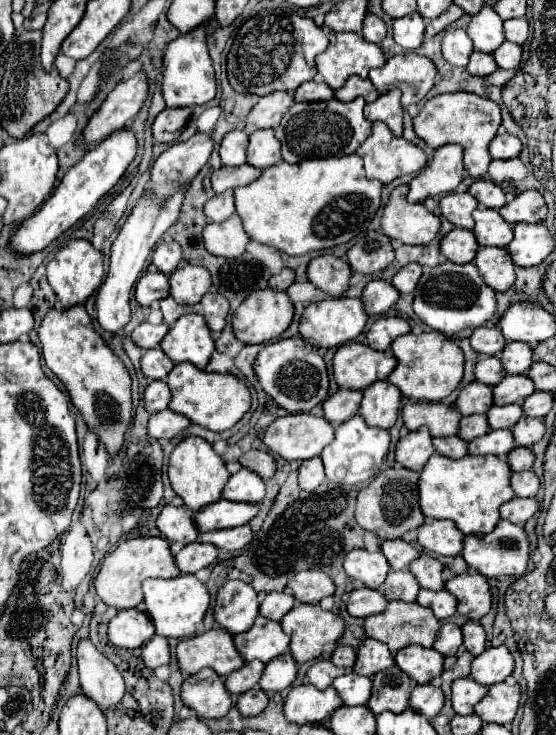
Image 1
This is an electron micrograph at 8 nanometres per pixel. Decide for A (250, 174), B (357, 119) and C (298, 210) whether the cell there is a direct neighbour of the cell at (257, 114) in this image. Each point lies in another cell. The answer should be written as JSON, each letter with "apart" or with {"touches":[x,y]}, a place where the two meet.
{"A":"apart","B":{"touches":[283,116]},"C":"apart"}

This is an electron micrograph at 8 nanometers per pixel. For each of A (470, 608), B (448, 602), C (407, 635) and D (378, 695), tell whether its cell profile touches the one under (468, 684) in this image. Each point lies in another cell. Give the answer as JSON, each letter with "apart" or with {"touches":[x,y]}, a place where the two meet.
{"A":"apart","B":"apart","C":"apart","D":"apart"}

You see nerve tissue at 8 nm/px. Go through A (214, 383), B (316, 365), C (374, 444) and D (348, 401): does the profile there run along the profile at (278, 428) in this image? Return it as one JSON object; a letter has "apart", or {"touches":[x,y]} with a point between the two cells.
{"A":"apart","B":{"touches":[300,413]},"C":{"touches":[329,442]},"D":{"touches":[328,421]}}

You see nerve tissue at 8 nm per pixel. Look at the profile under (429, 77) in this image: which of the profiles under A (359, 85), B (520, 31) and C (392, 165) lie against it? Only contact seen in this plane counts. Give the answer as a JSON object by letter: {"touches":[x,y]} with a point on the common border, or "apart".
{"A":{"touches":[374,86]},"B":"apart","C":"apart"}

